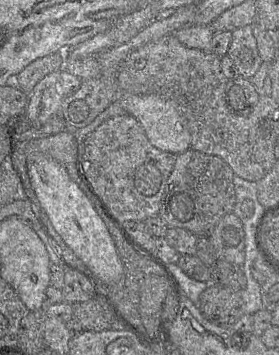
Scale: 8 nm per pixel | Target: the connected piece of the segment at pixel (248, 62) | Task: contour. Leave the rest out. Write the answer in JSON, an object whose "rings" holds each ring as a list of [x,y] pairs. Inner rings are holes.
{"rings":[[[251,25],[232,31],[227,55],[234,63],[239,77],[251,79],[262,64]]]}

